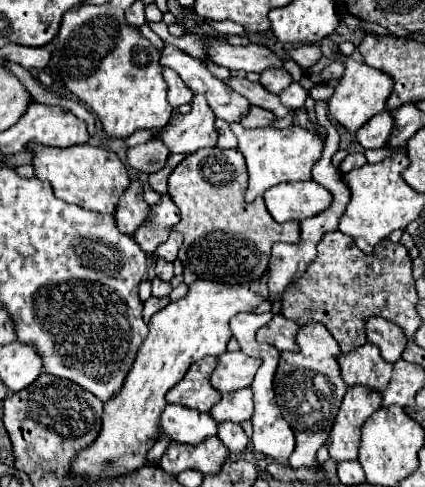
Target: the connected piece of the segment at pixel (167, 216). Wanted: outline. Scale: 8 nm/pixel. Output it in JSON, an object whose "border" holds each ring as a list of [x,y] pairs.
{"border":[[[163,195],[161,201],[151,207],[147,221],[143,223],[143,227],[135,231],[133,239],[143,247],[147,255],[151,255],[157,249],[157,245],[167,241],[167,235],[177,221],[179,221],[179,209],[173,205],[169,195]]]}

